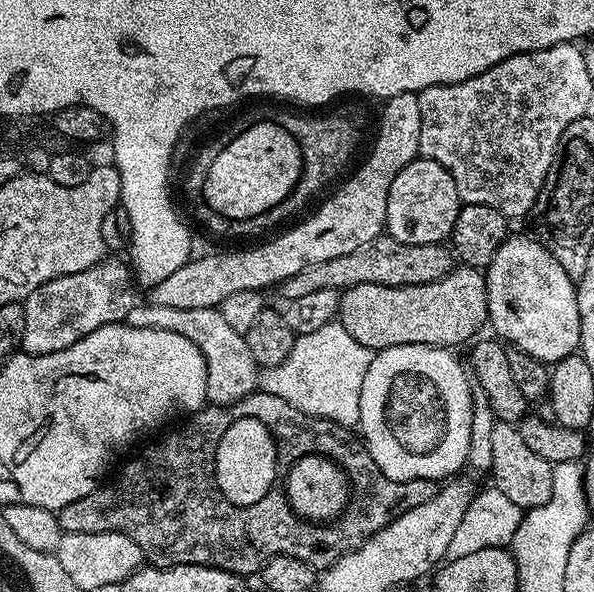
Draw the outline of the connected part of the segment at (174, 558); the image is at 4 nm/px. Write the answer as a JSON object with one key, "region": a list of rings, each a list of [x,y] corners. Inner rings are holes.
{"region":[[[197,419],[186,420],[189,422],[186,423],[182,433],[169,433],[162,441],[147,446],[138,457],[131,458],[122,467],[117,481],[111,482],[110,485],[102,483],[95,491],[91,491],[91,495],[83,495],[83,499],[75,499],[75,503],[59,510],[57,518],[62,530],[66,533],[87,535],[95,535],[103,531],[115,531],[119,535],[127,535],[127,539],[135,539],[135,543],[139,543],[142,558],[150,566],[159,569],[174,569],[176,565],[206,565],[208,569],[222,569],[238,575],[246,575],[245,573],[257,575],[270,557],[277,557],[280,553],[310,563],[328,562],[329,549],[335,548],[336,545],[348,546],[350,543],[364,541],[368,534],[378,533],[392,517],[411,511],[411,507],[419,507],[419,503],[427,503],[427,499],[436,495],[439,488],[438,482],[428,477],[416,477],[414,481],[390,481],[374,465],[369,450],[361,453],[361,449],[353,445],[353,440],[358,438],[356,432],[353,432],[350,437],[345,437],[348,428],[343,427],[340,433],[336,433],[336,425],[320,421],[320,429],[317,429],[317,433],[313,433],[313,441],[317,441],[317,449],[325,449],[322,457],[336,461],[344,469],[351,486],[351,504],[328,527],[313,528],[294,514],[289,507],[289,502],[285,500],[284,492],[281,491],[269,492],[253,506],[243,507],[232,505],[222,494],[218,497],[201,497],[201,469],[211,469],[211,451],[227,431],[229,421],[193,420]],[[229,521],[237,523],[237,529],[233,529],[233,533],[225,529]]]}

